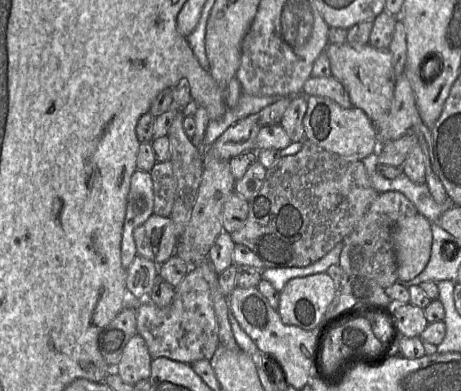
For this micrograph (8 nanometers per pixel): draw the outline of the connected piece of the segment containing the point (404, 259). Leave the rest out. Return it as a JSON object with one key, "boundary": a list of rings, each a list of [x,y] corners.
{"boundary":[[[417,213],[400,219],[393,230],[398,278],[409,281],[428,264],[433,241],[432,222]]]}

